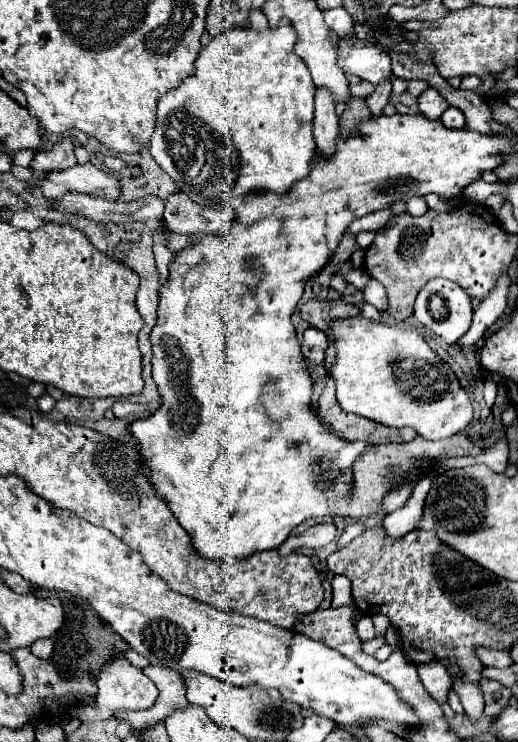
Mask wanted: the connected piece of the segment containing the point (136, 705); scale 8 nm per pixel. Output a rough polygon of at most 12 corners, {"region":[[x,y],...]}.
{"region":[[125,656],[97,674],[97,706],[79,720],[109,720],[117,710],[147,710],[157,686]]}

